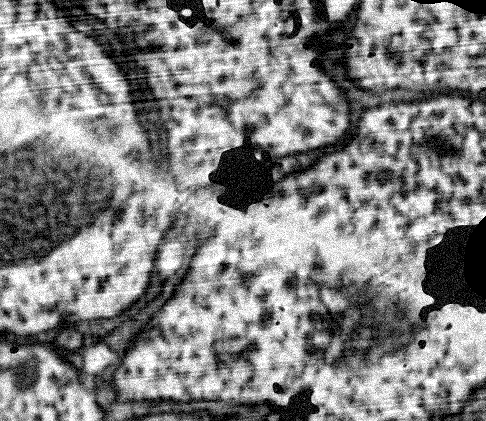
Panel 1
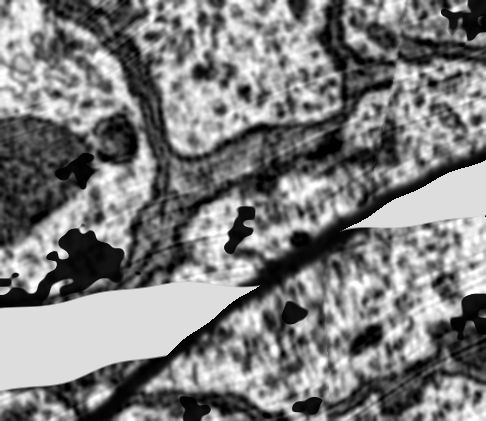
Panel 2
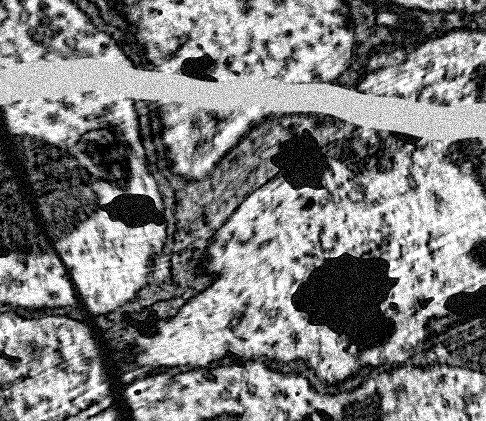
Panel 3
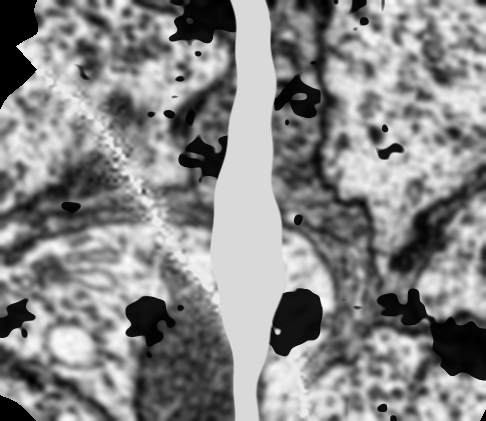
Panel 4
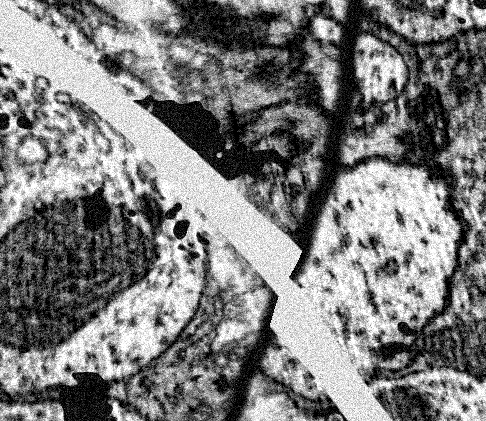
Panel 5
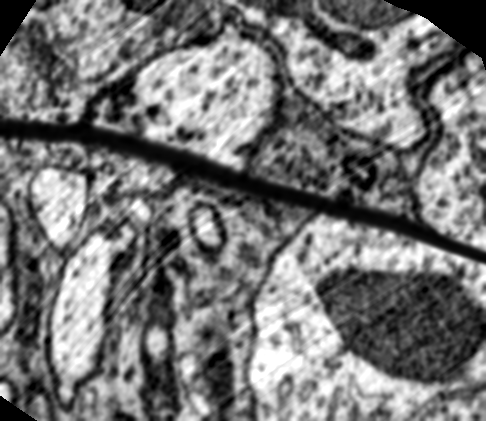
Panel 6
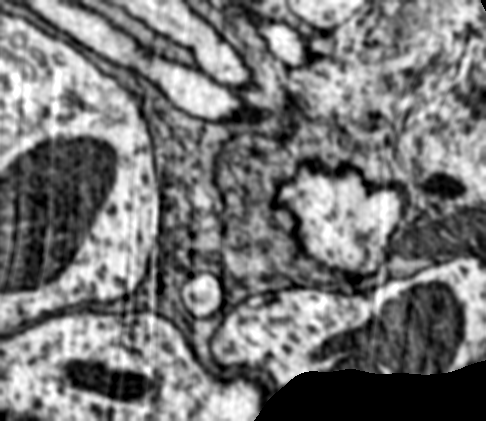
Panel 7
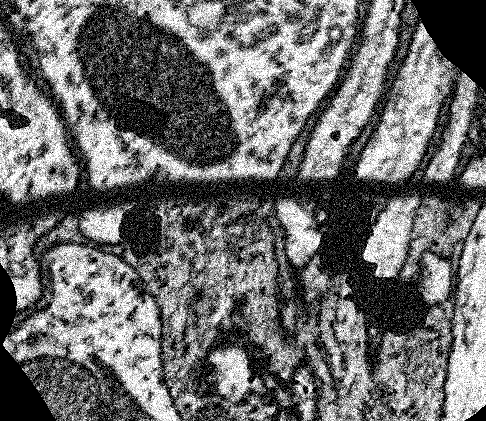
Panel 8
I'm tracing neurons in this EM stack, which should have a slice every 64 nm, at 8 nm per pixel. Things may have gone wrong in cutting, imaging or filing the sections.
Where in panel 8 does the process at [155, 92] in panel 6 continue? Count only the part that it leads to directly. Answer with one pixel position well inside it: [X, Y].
[229, 368]

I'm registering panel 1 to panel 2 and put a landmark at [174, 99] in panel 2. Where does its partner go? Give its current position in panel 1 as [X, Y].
[187, 130]

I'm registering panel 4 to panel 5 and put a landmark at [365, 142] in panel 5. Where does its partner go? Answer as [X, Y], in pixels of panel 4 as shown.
[321, 12]

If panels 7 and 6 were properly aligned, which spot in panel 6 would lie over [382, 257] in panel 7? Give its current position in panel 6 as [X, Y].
[230, 48]

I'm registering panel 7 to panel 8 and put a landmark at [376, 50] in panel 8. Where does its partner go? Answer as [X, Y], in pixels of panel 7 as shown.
[42, 0]

